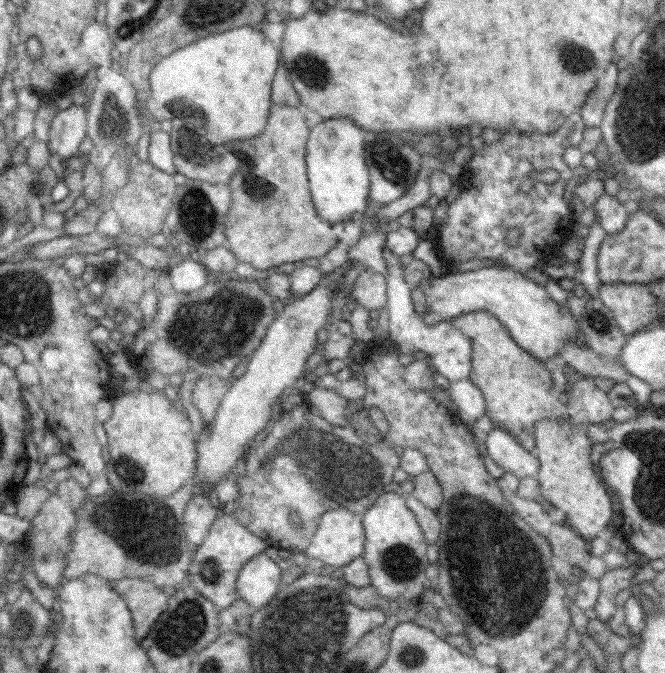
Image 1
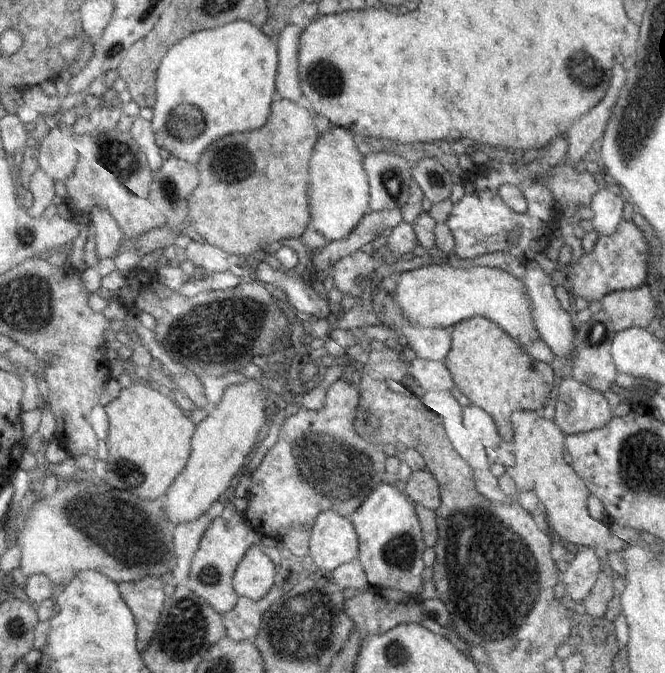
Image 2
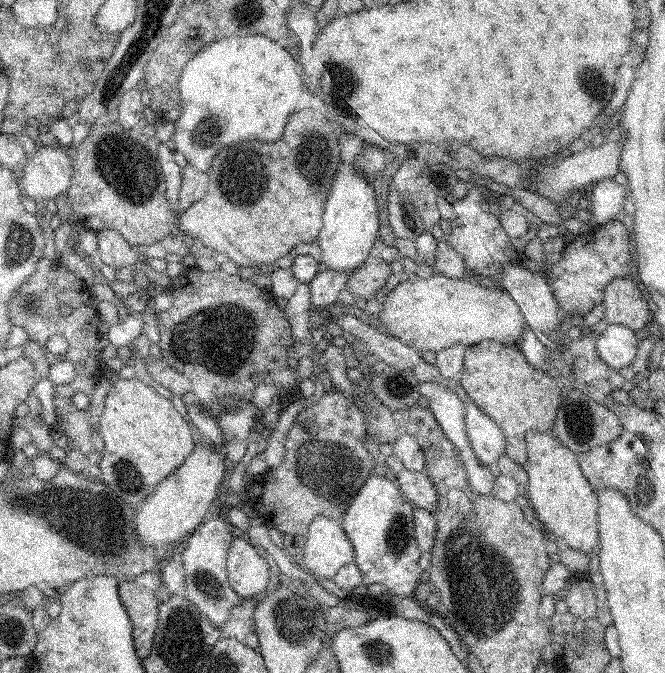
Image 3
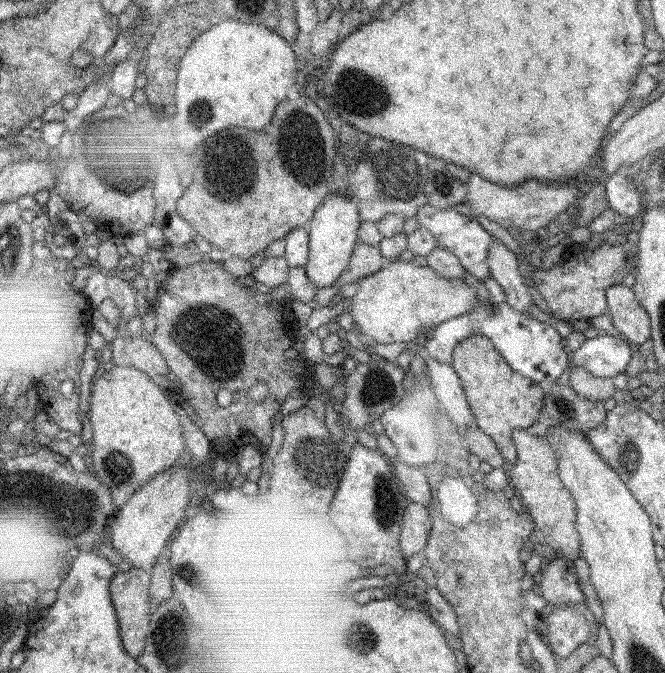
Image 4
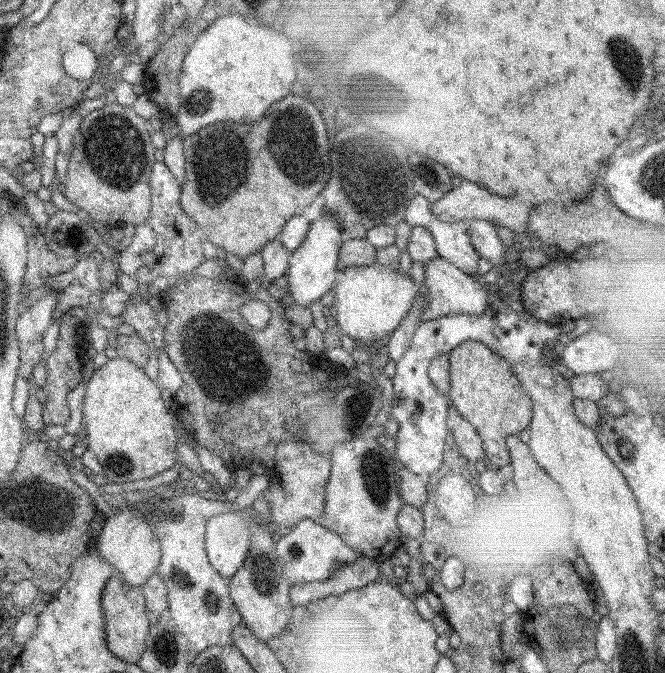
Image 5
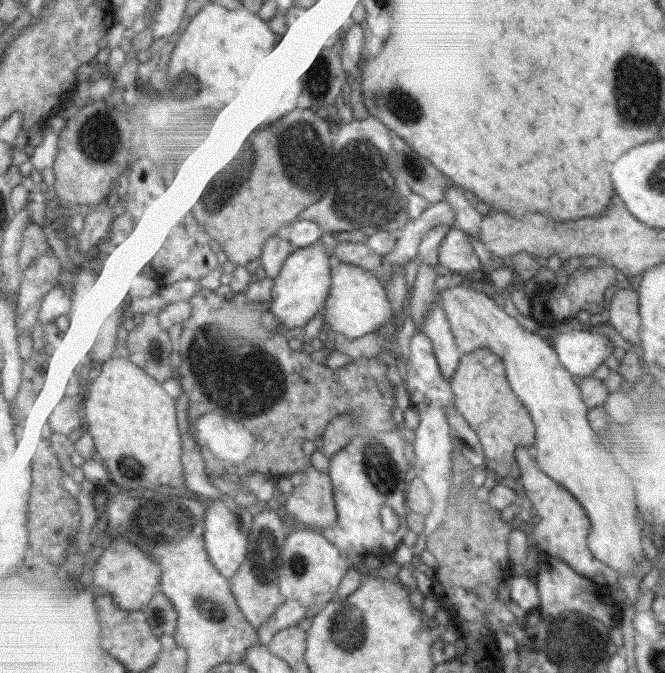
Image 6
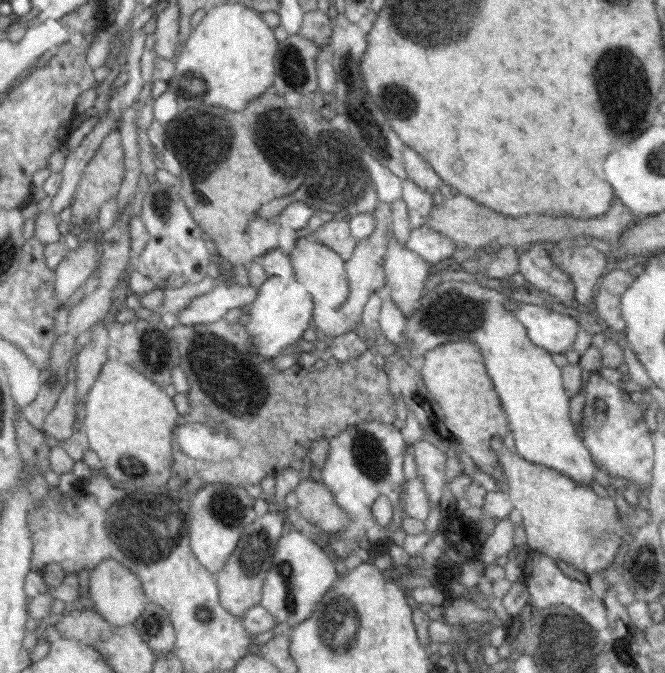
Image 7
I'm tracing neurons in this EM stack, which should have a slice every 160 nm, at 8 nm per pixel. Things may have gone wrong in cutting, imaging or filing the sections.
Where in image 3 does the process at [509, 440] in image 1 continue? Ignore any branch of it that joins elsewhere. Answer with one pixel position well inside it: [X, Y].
[488, 441]

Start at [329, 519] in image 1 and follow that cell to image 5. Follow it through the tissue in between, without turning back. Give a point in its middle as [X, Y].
[309, 553]

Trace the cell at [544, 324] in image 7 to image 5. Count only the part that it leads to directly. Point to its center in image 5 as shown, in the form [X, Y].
[593, 353]

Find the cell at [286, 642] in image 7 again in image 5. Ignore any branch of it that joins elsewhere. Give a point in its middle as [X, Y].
[289, 647]

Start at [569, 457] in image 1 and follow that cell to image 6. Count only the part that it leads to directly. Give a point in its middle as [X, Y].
[561, 528]

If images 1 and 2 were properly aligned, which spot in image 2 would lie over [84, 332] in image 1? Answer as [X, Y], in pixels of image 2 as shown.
[83, 331]

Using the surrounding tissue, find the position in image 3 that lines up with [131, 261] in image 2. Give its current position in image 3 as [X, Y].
[128, 263]

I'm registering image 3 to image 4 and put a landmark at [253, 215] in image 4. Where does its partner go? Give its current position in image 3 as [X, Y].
[260, 224]

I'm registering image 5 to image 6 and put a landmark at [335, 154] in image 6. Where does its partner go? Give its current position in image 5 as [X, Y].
[325, 147]

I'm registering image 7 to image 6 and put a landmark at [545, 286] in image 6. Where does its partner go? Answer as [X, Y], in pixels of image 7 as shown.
[532, 274]

